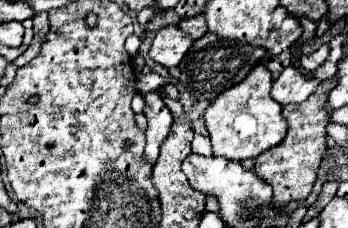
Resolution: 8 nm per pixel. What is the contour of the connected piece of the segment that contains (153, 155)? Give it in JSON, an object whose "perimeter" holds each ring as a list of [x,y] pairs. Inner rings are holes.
{"perimeter":[[[149,92],[143,94],[145,98],[145,106],[143,106],[143,114],[147,116],[147,130],[145,130],[145,138],[147,138],[147,146],[145,146],[145,154],[143,158],[149,162],[155,162],[159,158],[159,148],[161,142],[167,138],[173,116],[169,112],[169,108],[163,104],[161,96],[157,92]]]}

